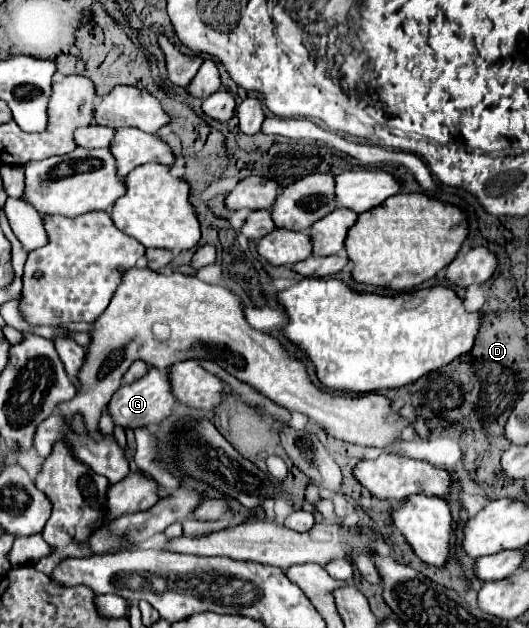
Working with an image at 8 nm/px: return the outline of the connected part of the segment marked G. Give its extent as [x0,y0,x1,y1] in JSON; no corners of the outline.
[109,368,175,428]

